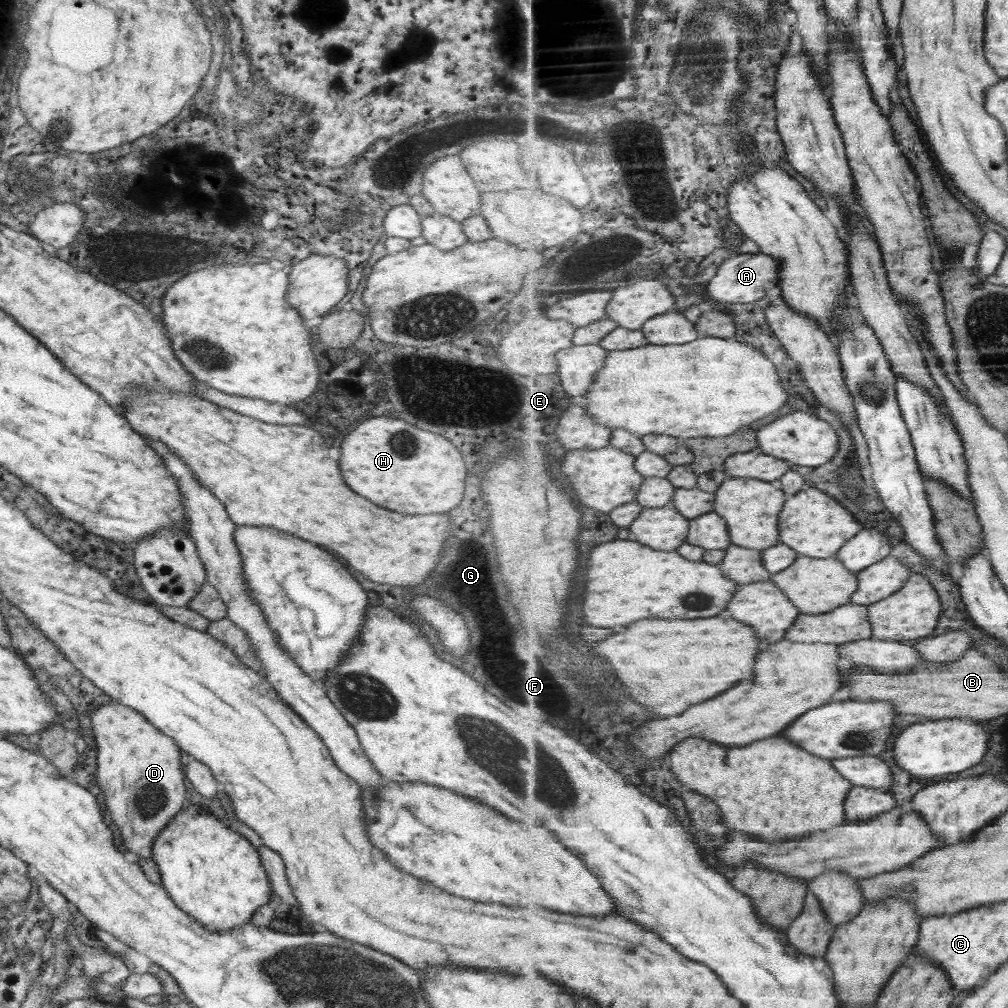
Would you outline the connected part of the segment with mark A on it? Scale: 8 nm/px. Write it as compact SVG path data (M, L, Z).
M756 248L728 259L709 284L705 306L715 307L718 302L740 304L762 300L770 290L779 286L781 264L776 257L766 255Z

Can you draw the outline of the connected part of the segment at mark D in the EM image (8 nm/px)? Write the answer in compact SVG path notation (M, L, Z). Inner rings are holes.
M120 703L104 704L92 714L92 732L97 744L97 781L112 820L118 824L126 848L150 859L156 835L186 802L181 750L140 711Z

